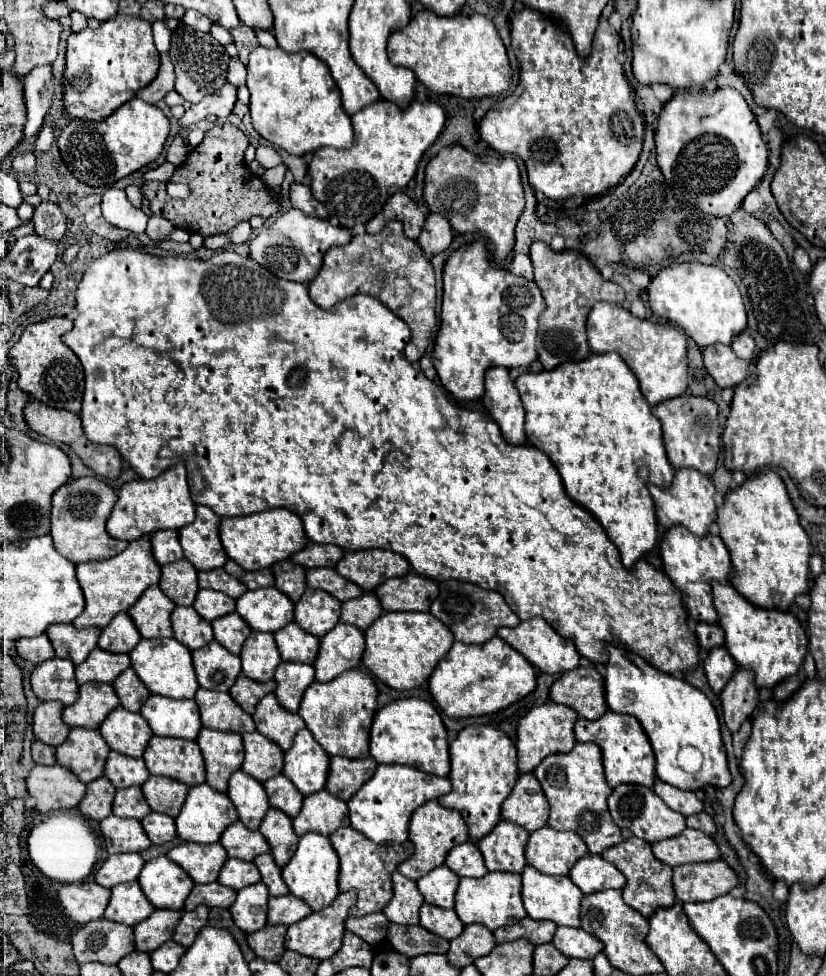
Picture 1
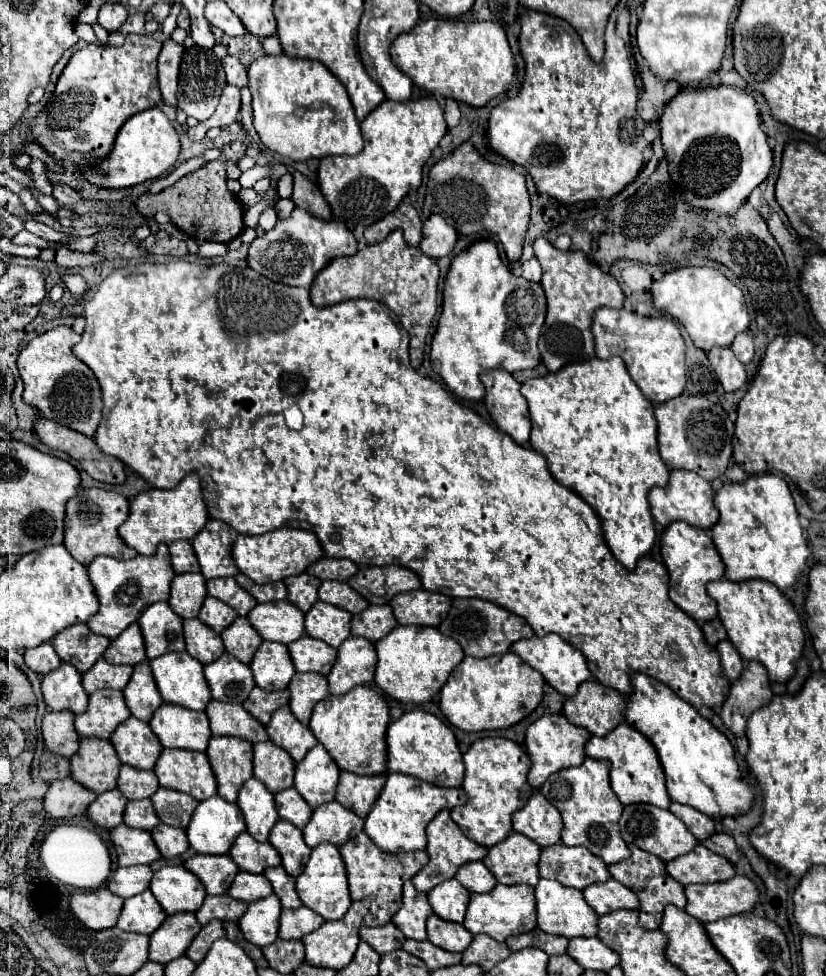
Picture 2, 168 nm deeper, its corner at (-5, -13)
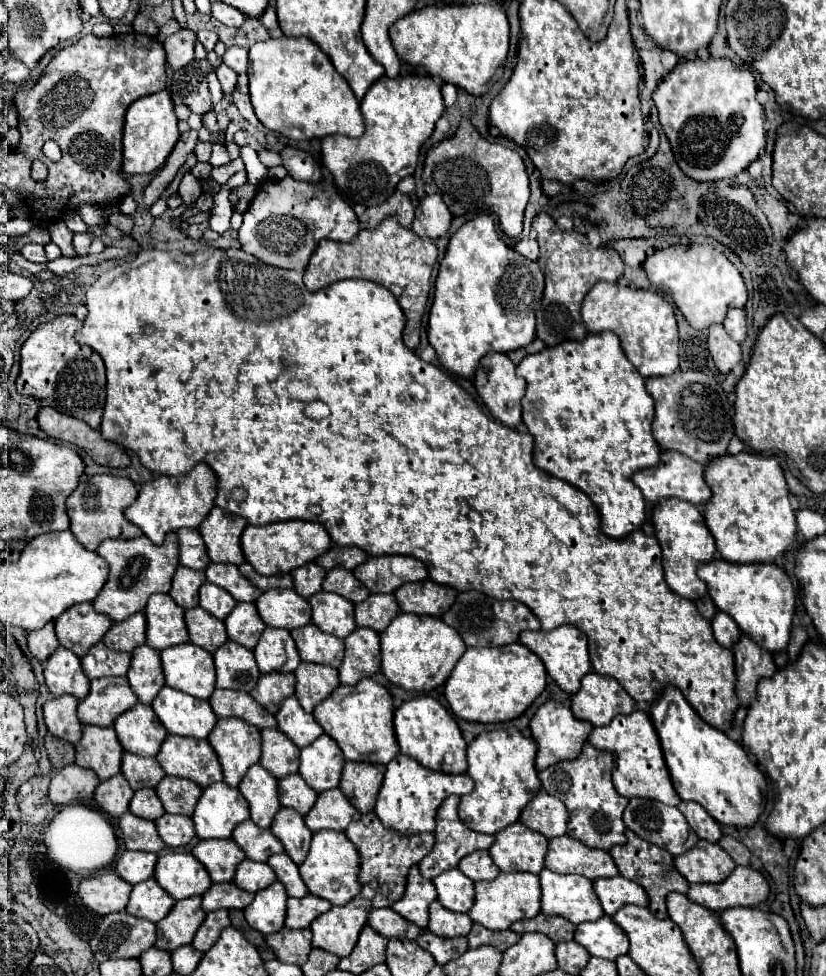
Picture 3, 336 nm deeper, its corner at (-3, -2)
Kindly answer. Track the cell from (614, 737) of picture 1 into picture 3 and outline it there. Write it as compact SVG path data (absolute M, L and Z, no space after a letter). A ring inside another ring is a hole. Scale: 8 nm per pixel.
M634 711L630 715L618 715L612 719L610 725L606 727L596 727L588 741L604 751L614 753L616 757L616 767L612 771L614 787L616 791L626 797L644 797L644 799L654 799L664 805L678 805L682 799L672 787L672 779L668 775L668 767L660 749L660 739L656 735L656 729L652 725L652 719L646 711Z

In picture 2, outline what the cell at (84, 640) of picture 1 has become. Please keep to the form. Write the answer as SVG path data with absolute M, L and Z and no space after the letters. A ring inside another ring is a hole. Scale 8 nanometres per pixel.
M86 624L70 626L56 634L56 638L52 640L52 646L60 660L74 666L80 674L88 672L88 668L102 658L108 644L108 638L88 632Z

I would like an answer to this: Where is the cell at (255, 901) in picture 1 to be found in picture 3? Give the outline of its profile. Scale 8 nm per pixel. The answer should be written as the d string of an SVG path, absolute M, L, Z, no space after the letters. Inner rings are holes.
M280 881L272 883L270 887L256 893L254 901L244 909L246 921L252 929L260 931L262 935L276 933L284 927L286 917L286 899L288 893Z

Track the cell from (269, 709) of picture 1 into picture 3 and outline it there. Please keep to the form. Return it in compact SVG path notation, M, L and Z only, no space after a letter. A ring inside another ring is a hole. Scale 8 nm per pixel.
M294 695L282 703L282 707L276 715L276 721L278 721L278 729L282 733L286 733L300 749L310 745L324 733L324 729L318 725L314 715L304 713L304 709L300 707L300 703Z

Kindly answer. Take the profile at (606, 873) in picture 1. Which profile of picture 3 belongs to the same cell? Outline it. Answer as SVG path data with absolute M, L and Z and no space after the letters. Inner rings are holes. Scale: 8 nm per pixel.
M622 875L610 877L610 879L596 879L594 889L598 893L598 899L600 899L602 907L604 907L604 913L610 915L610 917L618 909L622 909L624 905L648 907L646 891L638 883L634 883L630 879L624 879Z

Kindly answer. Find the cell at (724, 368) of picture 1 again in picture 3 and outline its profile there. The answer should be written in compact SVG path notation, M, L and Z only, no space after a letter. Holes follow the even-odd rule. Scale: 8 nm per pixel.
M710 325L708 339L710 339L710 355L716 367L724 375L730 373L732 367L740 361L740 345L726 333L722 325Z

